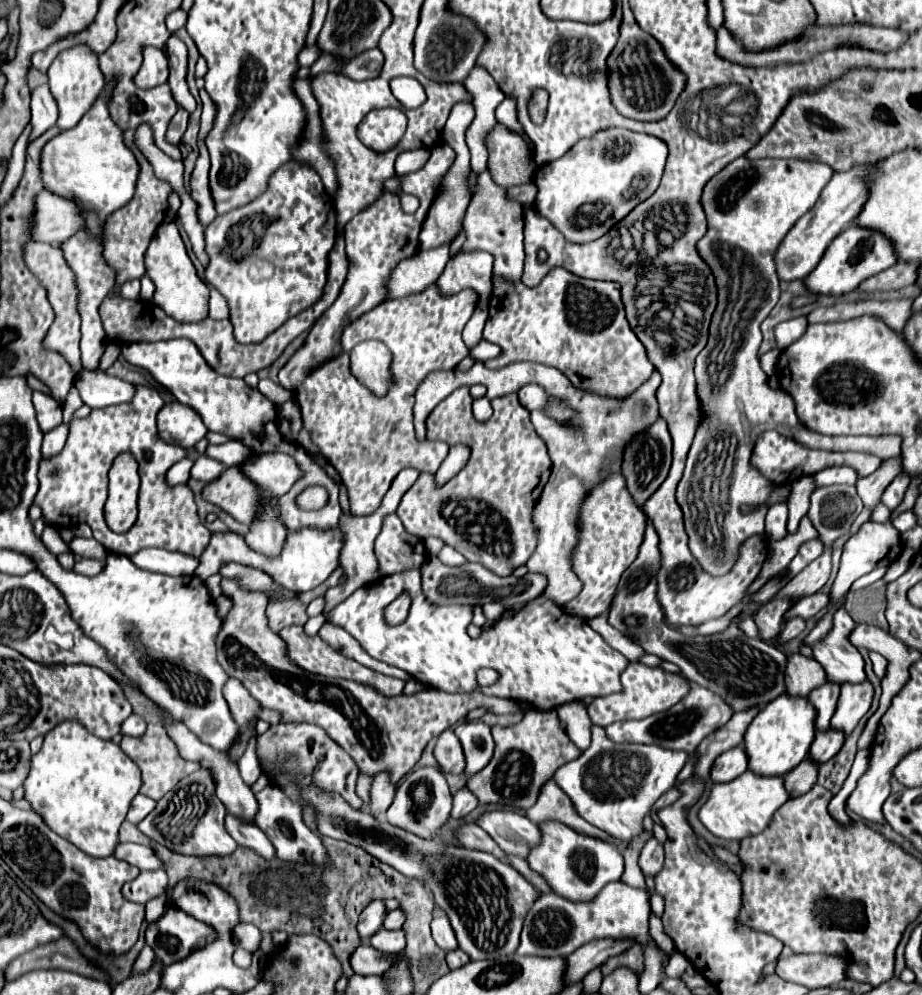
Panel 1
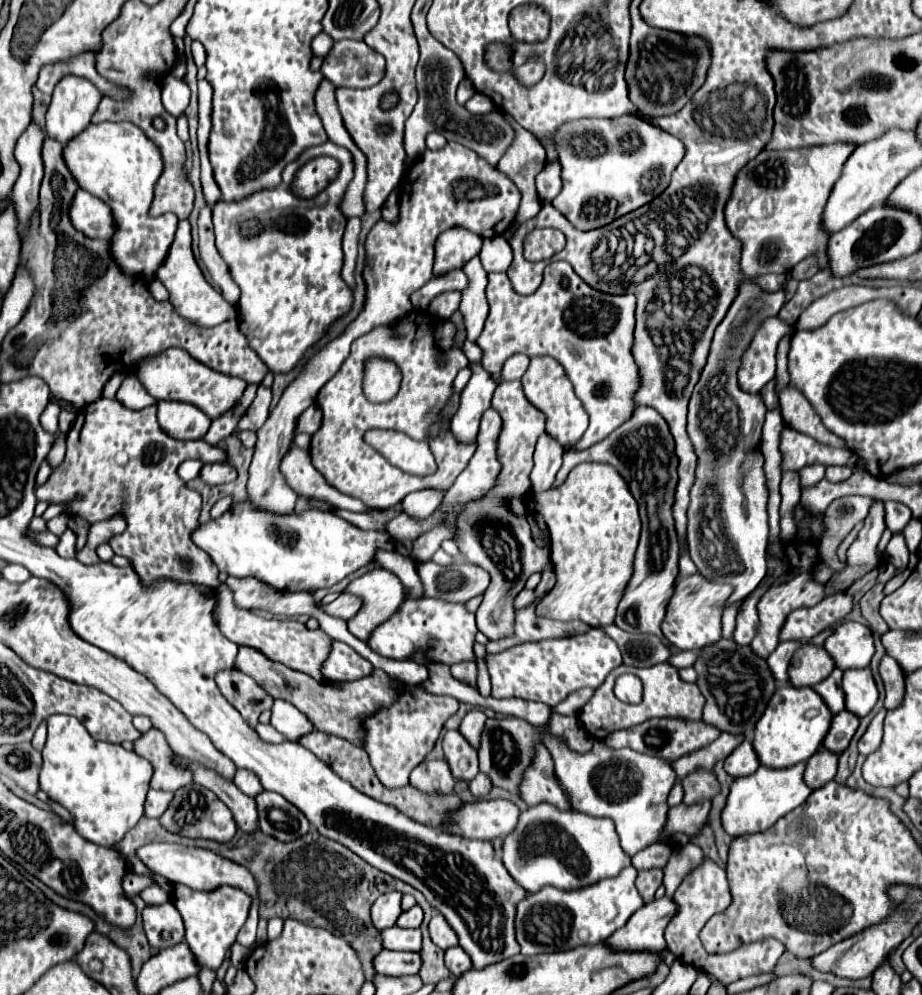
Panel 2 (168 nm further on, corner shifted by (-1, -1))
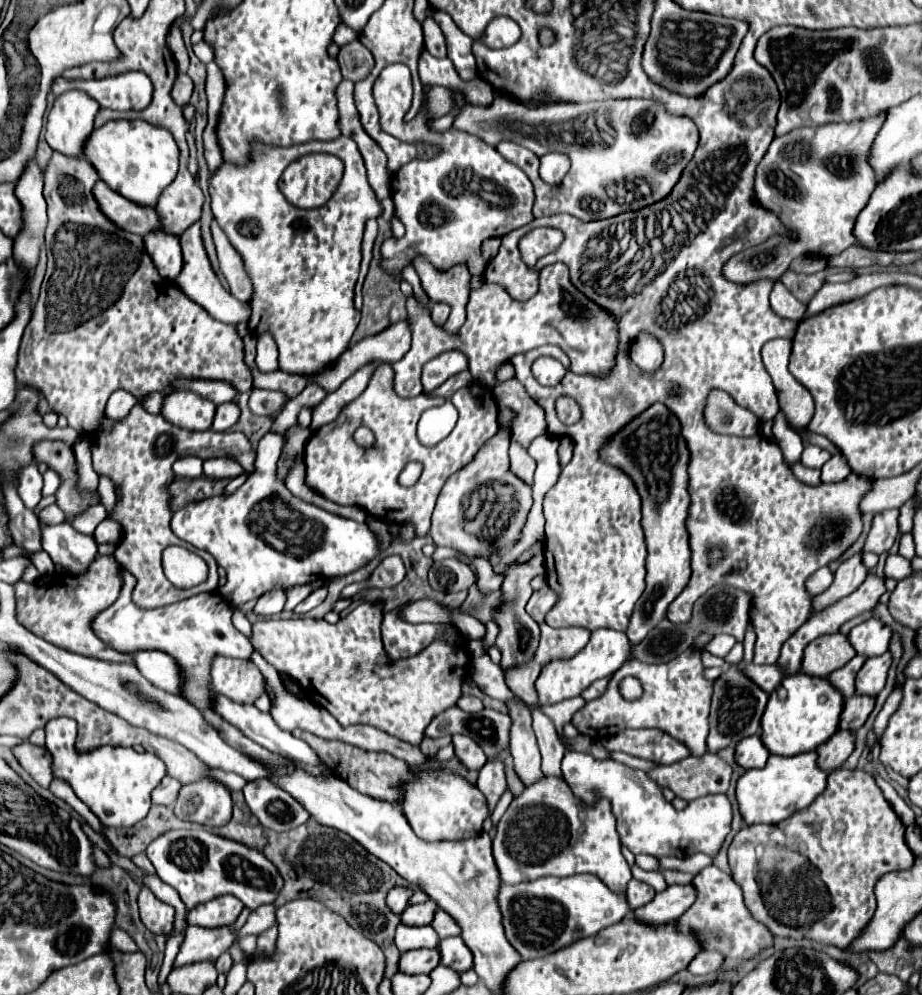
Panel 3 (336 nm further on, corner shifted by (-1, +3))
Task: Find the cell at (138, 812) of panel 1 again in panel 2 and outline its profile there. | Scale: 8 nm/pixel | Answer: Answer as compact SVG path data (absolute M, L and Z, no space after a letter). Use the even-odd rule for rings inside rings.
M151 789L147 793L147 805L145 805L145 815L147 817L161 817L165 813L165 809L169 807L173 799L173 793L171 791L157 791L157 789Z

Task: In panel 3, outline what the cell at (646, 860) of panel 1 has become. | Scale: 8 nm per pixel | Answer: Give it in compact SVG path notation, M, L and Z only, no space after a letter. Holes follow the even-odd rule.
M631 879L627 885L627 901L631 905L631 909L637 909L645 903L649 903L655 897L655 889L643 881Z

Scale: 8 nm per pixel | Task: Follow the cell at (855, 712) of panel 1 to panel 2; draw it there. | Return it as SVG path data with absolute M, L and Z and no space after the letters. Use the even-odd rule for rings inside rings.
M869 667L847 669L843 675L843 691L845 691L847 709L851 709L851 713L859 713L859 717L865 717L875 707L879 697L879 691Z

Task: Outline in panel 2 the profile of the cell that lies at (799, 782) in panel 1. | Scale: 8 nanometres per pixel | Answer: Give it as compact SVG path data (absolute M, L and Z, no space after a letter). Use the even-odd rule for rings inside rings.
M825 747L819 749L807 761L807 769L805 769L807 785L811 785L811 789L819 789L825 783L829 783L837 773L837 763L839 763L839 753L833 753Z

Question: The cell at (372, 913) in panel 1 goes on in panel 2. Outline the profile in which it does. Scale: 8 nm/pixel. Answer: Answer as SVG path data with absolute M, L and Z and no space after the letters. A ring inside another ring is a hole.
M391 891L391 893L385 893L381 895L373 907L371 907L371 917L375 921L375 927L377 929L387 929L387 927L393 927L397 917L403 913L401 911L401 893L399 891Z

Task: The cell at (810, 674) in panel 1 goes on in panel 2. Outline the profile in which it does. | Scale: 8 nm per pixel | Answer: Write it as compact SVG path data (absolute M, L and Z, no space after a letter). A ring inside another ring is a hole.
M805 643L795 651L795 657L791 659L791 685L795 687L813 687L819 681L827 679L831 671L835 669L835 661L831 655L817 645Z

